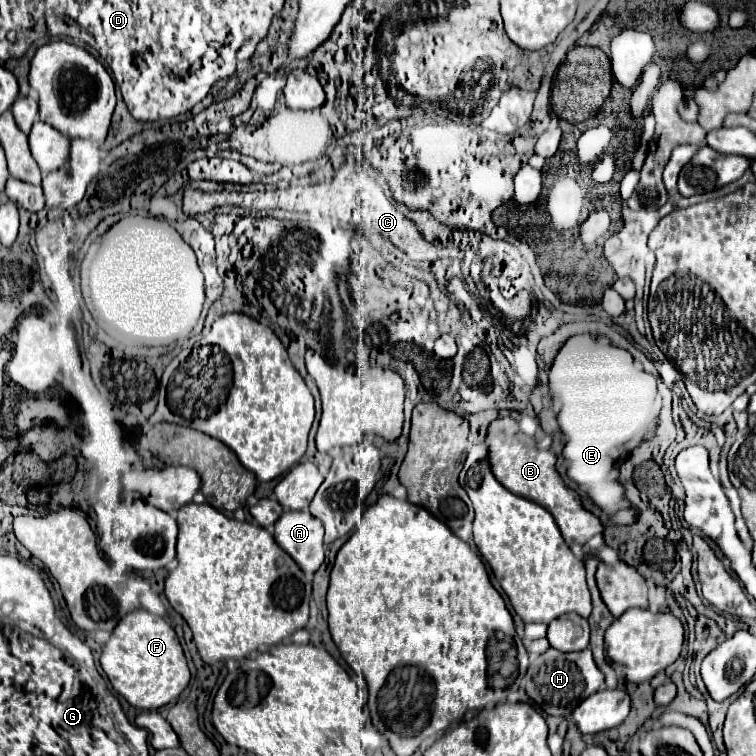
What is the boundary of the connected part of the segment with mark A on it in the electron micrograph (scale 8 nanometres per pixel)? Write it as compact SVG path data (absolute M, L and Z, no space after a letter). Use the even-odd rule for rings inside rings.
M309 506L306 510L289 510L283 509L280 520L274 524L274 540L280 544L280 548L284 548L306 574L314 574L320 564L324 562L324 526L320 524L320 520L316 520L310 514Z

